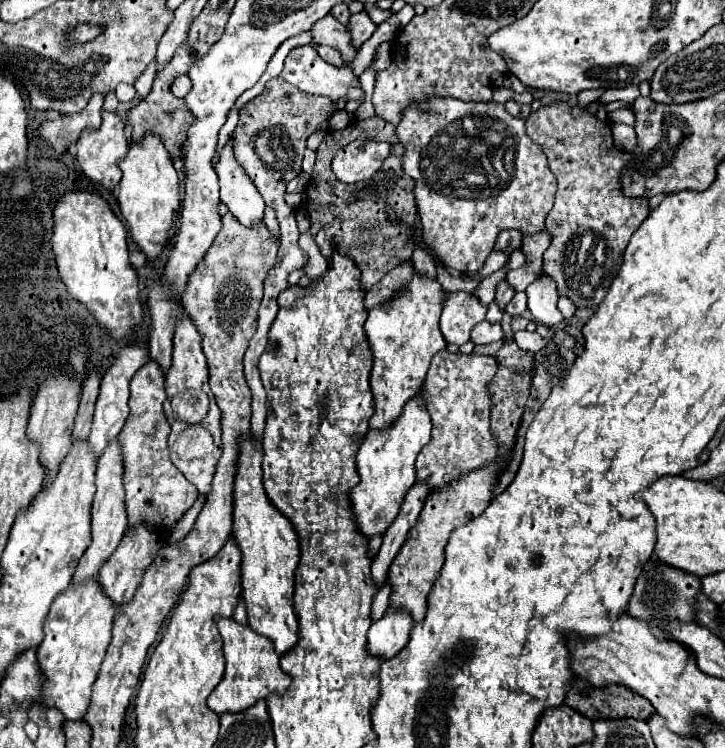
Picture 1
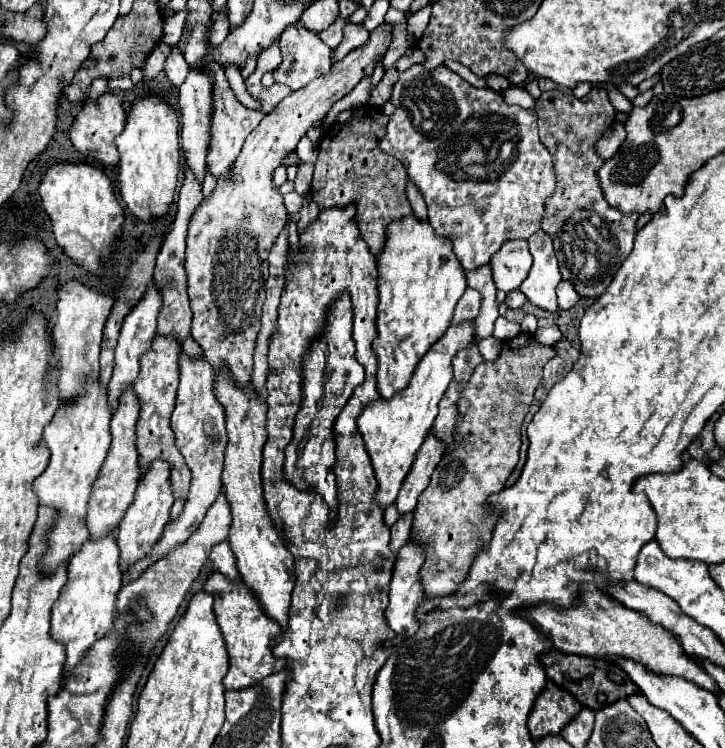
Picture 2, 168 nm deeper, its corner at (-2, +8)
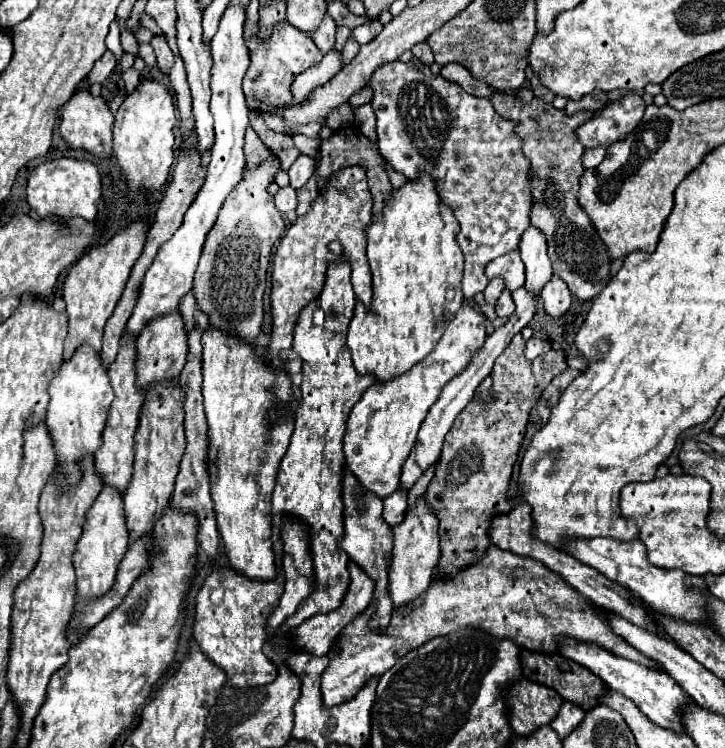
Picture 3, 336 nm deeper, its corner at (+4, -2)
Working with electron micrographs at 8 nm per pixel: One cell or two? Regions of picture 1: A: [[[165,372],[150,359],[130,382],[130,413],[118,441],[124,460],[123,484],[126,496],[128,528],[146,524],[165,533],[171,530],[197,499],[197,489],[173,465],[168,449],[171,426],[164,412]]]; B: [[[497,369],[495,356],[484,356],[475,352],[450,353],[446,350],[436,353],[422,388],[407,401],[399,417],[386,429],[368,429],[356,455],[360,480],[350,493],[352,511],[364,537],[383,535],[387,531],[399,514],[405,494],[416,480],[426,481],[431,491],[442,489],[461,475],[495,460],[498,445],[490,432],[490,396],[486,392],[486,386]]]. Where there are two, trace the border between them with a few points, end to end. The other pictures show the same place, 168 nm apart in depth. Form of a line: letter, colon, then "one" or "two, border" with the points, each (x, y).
A: one
B: two, border (421, 389), (431, 420), (431, 431), (430, 439), (415, 459), (416, 479)

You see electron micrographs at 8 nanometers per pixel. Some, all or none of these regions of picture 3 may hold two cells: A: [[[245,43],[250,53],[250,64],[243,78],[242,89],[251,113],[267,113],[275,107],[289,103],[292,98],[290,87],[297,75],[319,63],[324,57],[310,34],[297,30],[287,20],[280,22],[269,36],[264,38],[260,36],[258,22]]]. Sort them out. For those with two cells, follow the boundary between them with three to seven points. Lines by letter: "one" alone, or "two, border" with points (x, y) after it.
A: one

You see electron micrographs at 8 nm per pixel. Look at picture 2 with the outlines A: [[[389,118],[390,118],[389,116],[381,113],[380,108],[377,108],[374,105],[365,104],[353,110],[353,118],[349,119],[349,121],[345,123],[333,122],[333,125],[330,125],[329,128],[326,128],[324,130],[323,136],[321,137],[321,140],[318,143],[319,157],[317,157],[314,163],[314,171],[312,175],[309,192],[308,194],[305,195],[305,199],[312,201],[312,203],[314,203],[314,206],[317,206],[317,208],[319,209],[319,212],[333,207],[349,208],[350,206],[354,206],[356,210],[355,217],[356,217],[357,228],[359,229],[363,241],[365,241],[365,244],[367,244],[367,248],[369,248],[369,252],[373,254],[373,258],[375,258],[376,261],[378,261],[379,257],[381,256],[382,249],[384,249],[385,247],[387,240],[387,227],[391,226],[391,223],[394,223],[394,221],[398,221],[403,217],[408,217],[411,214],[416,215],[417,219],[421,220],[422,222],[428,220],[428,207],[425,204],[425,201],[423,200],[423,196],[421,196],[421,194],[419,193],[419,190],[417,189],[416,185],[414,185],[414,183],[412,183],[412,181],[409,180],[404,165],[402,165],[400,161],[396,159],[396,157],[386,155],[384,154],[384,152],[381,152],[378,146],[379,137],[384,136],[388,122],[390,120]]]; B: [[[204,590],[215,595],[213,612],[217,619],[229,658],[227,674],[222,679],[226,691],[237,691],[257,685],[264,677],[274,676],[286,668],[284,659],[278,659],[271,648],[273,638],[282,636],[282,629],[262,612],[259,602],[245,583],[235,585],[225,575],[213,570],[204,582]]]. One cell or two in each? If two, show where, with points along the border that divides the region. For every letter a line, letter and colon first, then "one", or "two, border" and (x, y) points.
A: two, border (410, 180), (406, 184), (406, 196), (413, 213)
B: one

